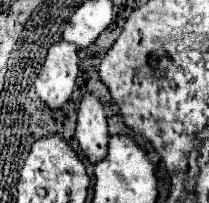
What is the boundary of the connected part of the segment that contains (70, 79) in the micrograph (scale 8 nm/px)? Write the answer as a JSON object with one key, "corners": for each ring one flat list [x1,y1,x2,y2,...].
{"corners":[[58,42,48,50,42,72,36,78,36,94,50,108,60,110,72,96,78,74,76,46]]}

